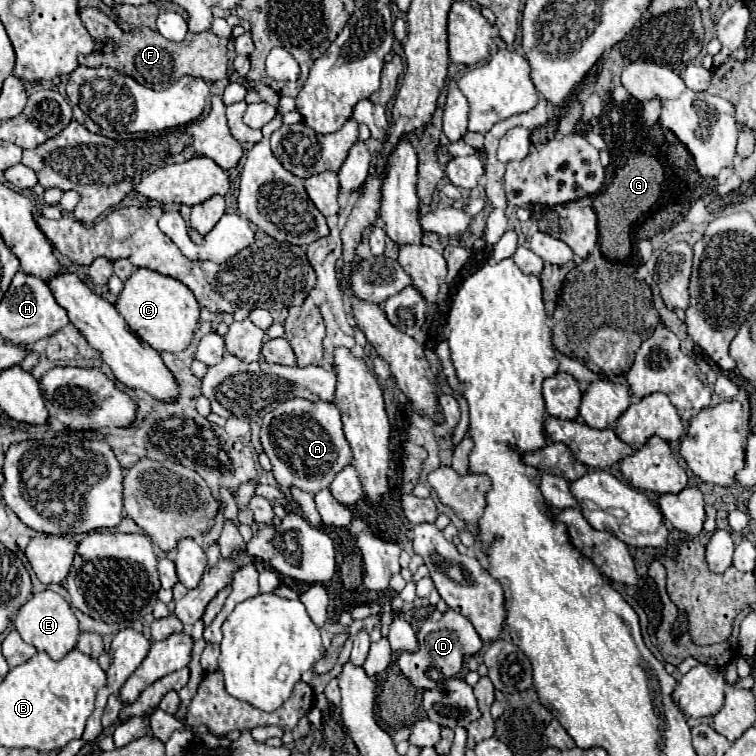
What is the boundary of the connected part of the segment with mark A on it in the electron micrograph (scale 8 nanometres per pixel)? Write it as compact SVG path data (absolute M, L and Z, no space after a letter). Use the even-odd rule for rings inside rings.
M294 397L280 403L268 415L264 415L262 427L260 427L260 439L262 439L264 453L272 461L272 473L276 481L282 485L282 489L300 487L302 491L314 495L318 493L318 489L326 489L334 479L334 473L338 473L338 469L344 469L352 461L350 445L342 433L340 411L336 409L334 403L326 403L326 401L308 401L308 399Z

